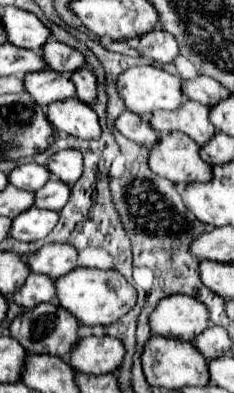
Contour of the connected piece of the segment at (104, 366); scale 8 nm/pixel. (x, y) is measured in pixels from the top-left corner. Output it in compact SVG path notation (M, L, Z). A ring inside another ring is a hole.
M83 337L71 351L71 367L81 373L99 375L119 369L125 357L125 345L117 337Z

